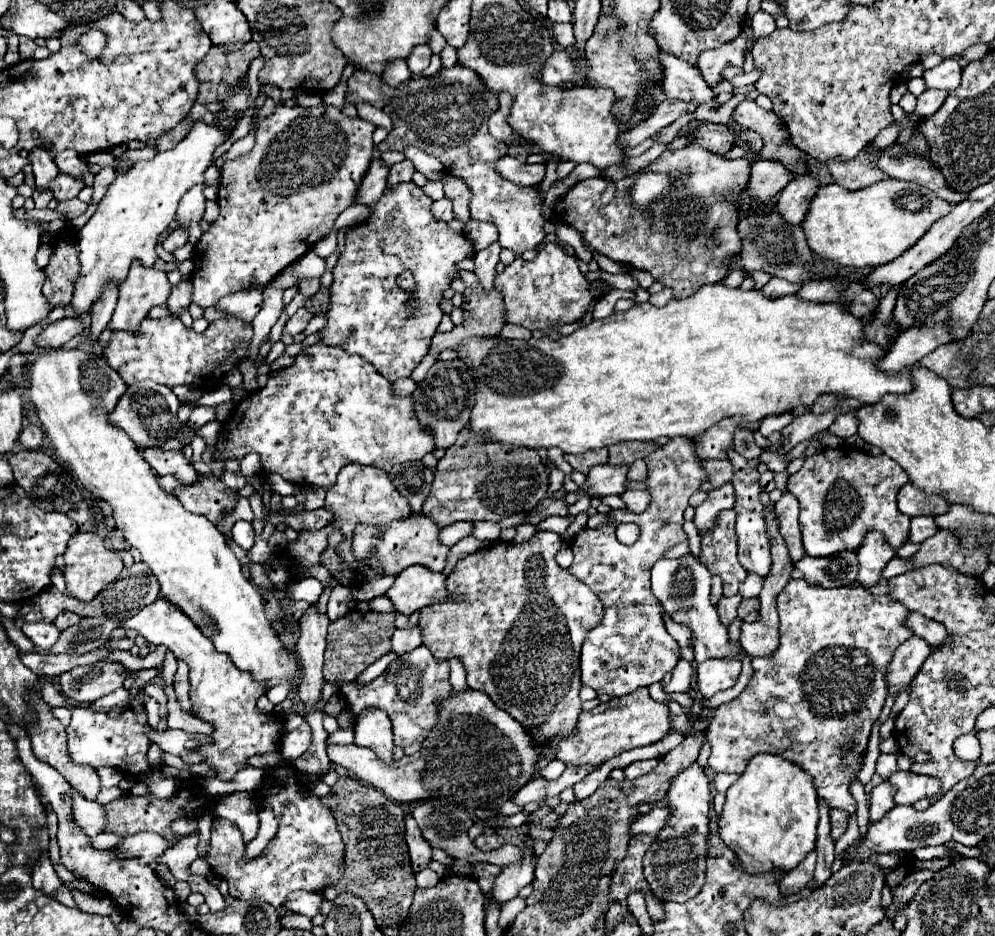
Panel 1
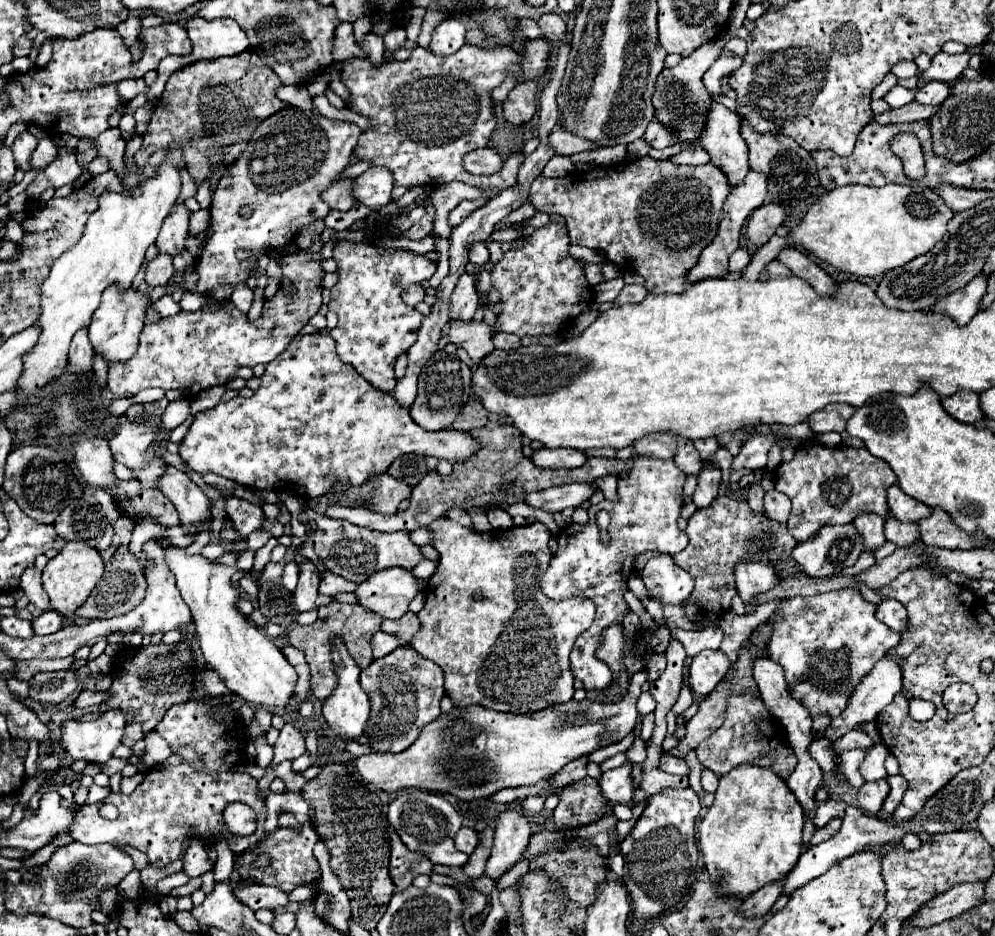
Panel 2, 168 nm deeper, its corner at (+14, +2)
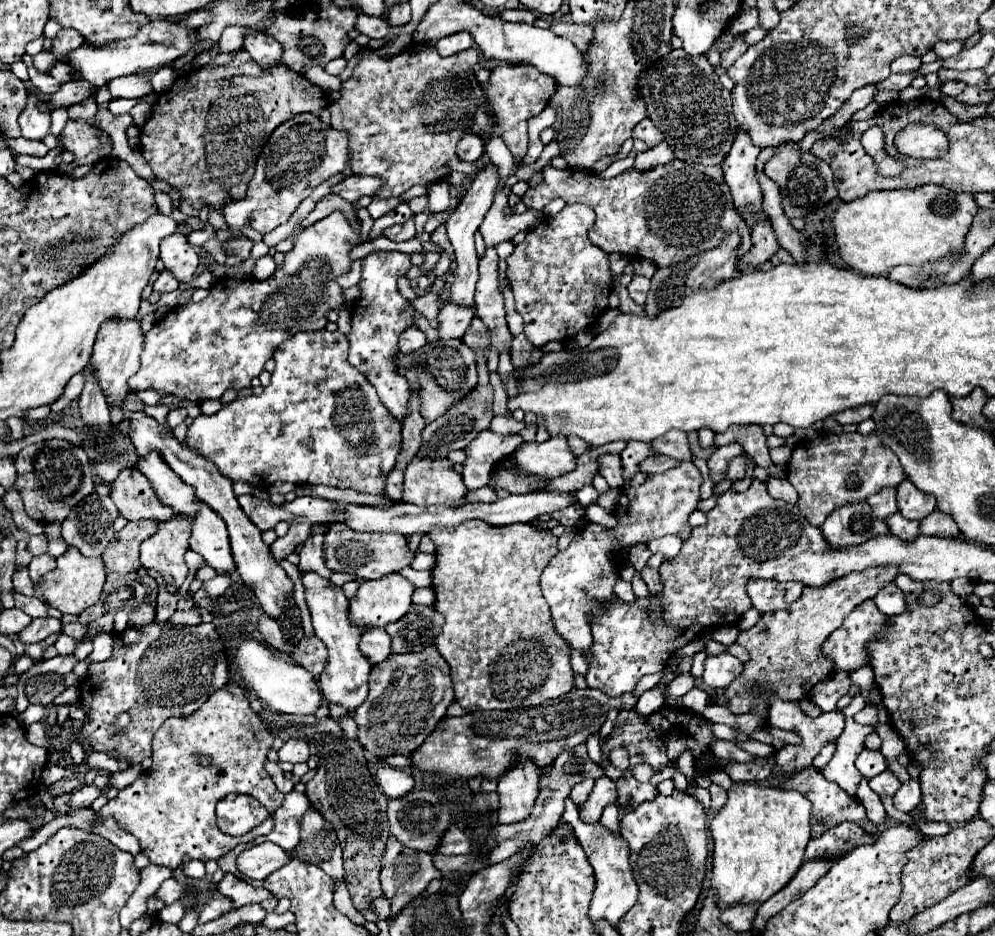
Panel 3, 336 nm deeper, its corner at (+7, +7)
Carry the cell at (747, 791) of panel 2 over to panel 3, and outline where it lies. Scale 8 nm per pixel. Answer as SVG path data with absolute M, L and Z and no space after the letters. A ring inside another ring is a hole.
M733 783L727 793L729 799L725 807L709 825L713 837L711 887L723 907L767 901L783 889L803 865L805 845L811 839L811 801L799 791L759 787L753 783Z

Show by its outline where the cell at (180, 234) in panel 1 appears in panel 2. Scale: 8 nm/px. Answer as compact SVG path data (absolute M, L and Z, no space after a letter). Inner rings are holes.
M158 254L154 260L148 262L148 270L146 270L146 284L156 288L156 286L166 286L168 280L172 278L174 268L172 268L172 258Z

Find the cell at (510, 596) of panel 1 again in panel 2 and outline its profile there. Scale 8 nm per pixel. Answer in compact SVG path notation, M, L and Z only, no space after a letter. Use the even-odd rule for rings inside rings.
M438 518L428 530L432 530L430 544L438 550L440 560L424 590L426 604L418 612L422 630L412 640L412 648L444 670L444 688L454 706L466 708L480 704L492 710L528 714L568 702L574 694L574 676L568 656L576 638L592 624L594 604L588 598L554 602L542 594L538 578L546 572L552 558L548 550L550 532L546 526L536 522L508 530L476 532L450 518Z

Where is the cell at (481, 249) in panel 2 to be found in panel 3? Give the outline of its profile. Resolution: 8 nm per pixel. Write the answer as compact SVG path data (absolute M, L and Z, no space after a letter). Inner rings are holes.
M489 247L479 261L475 309L477 309L477 317L483 319L487 329L493 331L491 345L495 345L499 351L503 351L503 347L509 347L513 335L509 333L509 327L505 321L503 293L499 289L499 279L497 279L497 261L499 261L499 257L493 247Z

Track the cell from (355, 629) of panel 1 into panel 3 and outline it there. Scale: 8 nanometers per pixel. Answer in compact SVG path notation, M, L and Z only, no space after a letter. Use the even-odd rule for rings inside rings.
M305 635L295 651L295 663L303 665L315 679L325 671L327 667L327 647L317 635Z

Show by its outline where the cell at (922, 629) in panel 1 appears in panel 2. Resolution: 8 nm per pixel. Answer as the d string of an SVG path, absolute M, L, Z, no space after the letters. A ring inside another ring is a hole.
M892 598L880 600L880 604L876 606L876 618L880 622L884 622L886 626L890 626L892 630L896 630L896 632L900 632L900 630L904 632L906 626L908 626L906 608L900 602L892 600Z

